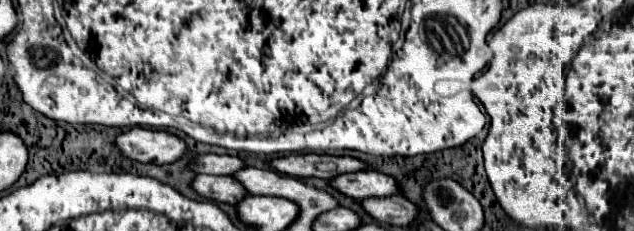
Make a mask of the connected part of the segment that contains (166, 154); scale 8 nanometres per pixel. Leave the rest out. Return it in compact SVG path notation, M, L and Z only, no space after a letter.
M133 127L131 131L121 133L115 143L125 157L155 165L175 163L187 153L187 143L181 137L159 129Z

